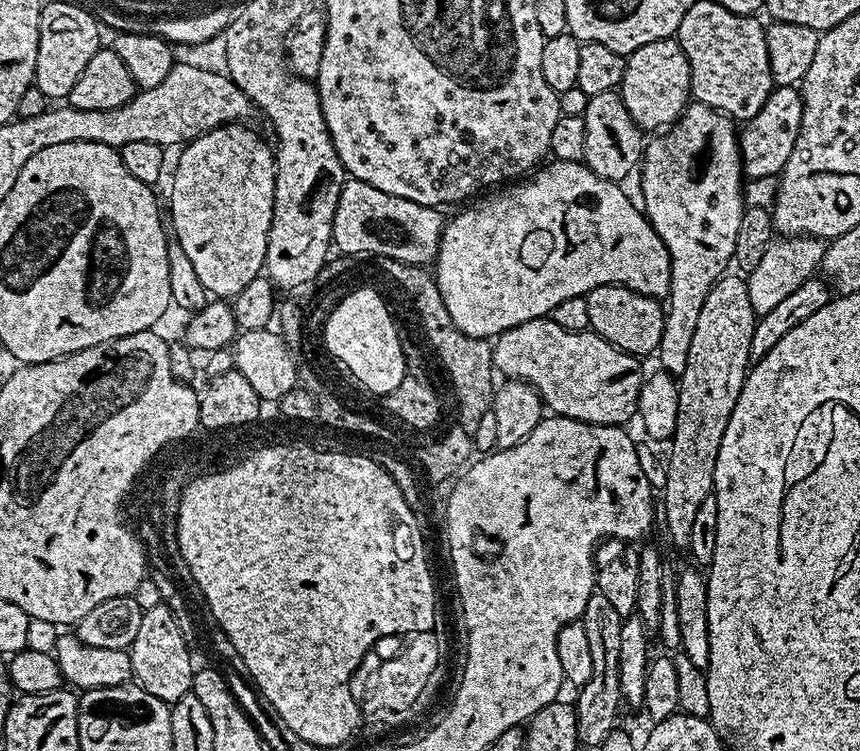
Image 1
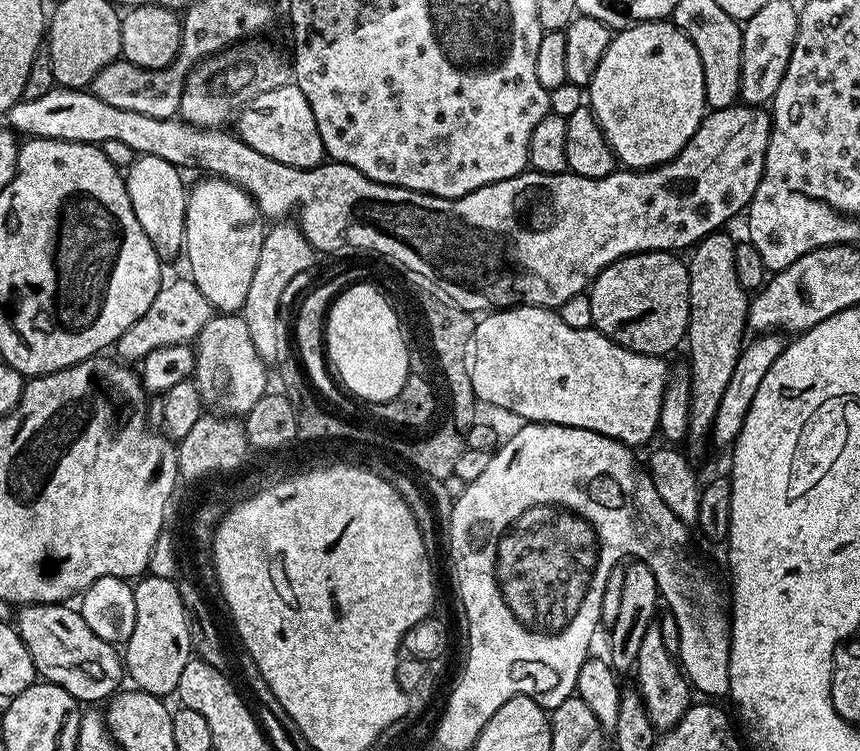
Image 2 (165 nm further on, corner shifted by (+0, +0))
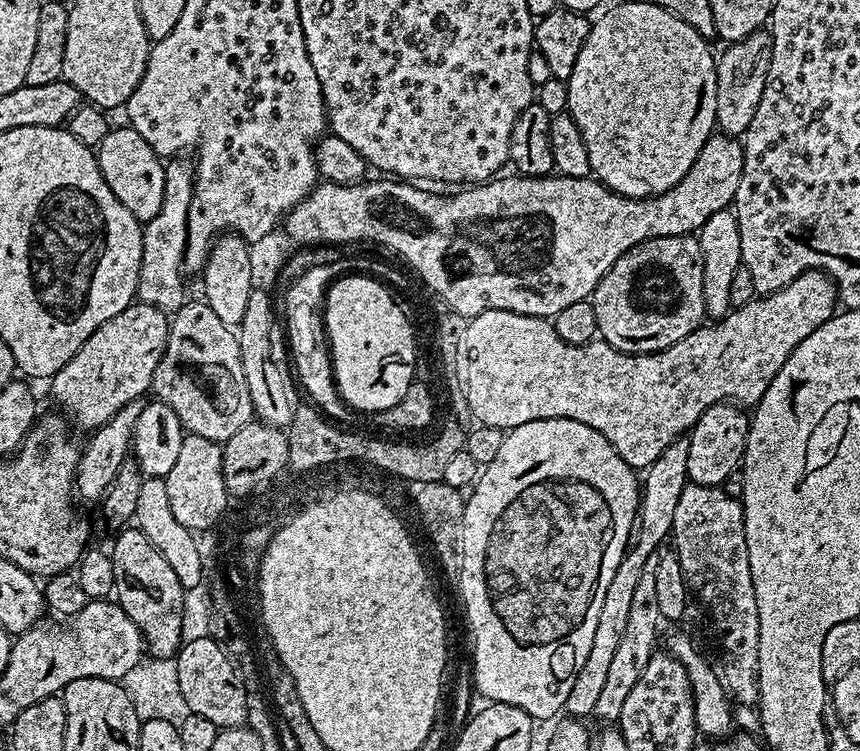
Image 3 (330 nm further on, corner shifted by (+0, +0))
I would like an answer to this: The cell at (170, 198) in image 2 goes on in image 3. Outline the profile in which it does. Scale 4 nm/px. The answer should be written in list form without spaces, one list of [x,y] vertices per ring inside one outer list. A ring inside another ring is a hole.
[[[131,126],[123,127],[113,127],[106,138],[102,138],[100,147],[95,149],[96,160],[100,164],[102,178],[106,178],[106,186],[110,186],[114,198],[118,198],[118,202],[122,202],[122,206],[126,206],[126,210],[130,210],[136,220],[147,222],[154,218],[154,214],[158,214],[158,210],[162,210],[164,164],[148,145],[146,138],[138,134],[138,130]]]

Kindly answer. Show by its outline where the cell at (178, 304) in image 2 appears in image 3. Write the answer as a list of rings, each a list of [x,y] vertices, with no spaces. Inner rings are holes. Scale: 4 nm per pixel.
[[[135,301],[122,313],[116,314],[108,322],[104,322],[82,344],[74,358],[62,366],[62,370],[51,377],[52,392],[55,400],[65,409],[62,409],[70,418],[87,430],[100,428],[108,420],[112,420],[114,414],[131,401],[141,399],[151,389],[154,370],[161,361],[168,341],[168,316],[158,310],[157,307]]]

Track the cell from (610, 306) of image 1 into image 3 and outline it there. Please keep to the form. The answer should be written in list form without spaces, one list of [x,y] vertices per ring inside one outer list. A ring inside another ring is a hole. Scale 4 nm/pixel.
[[[695,235],[638,242],[598,282],[591,294],[596,331],[620,352],[661,352],[705,323],[702,246]]]

